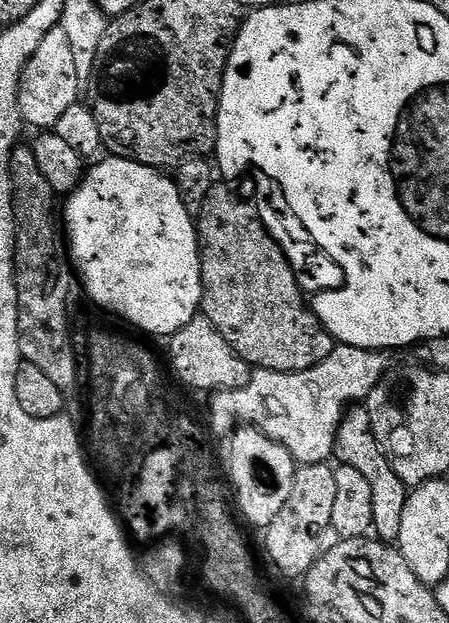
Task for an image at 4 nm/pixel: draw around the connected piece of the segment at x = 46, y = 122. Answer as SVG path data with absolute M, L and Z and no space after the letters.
M60 27L53 28L36 46L28 58L18 83L18 109L23 121L35 130L53 130L56 122L68 111L68 106L79 103L80 83L76 74L71 43Z

